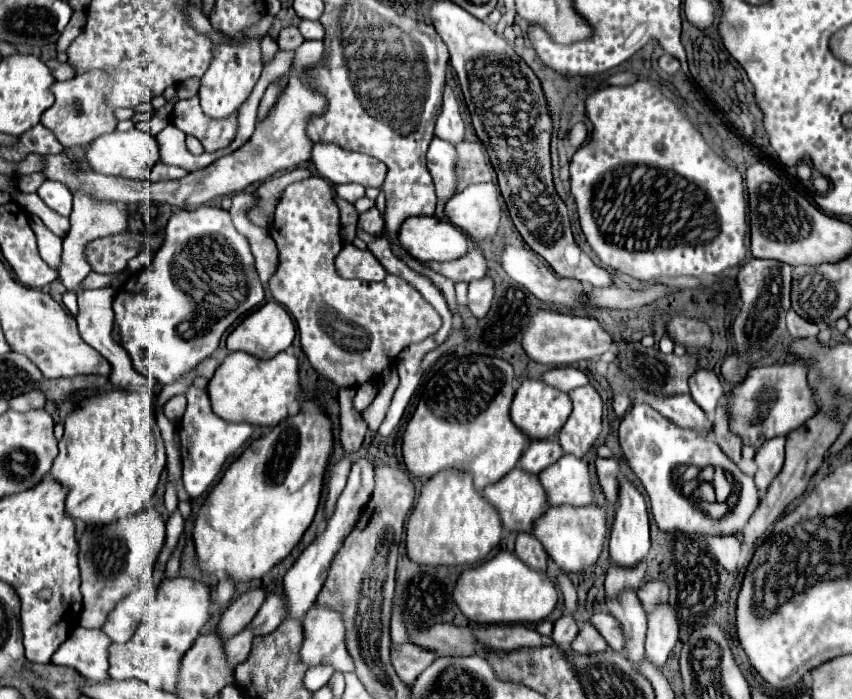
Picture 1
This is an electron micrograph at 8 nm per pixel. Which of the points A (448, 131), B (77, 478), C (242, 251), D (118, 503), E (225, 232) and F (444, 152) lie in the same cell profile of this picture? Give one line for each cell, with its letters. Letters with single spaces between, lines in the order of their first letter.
A
B D
C E
F

